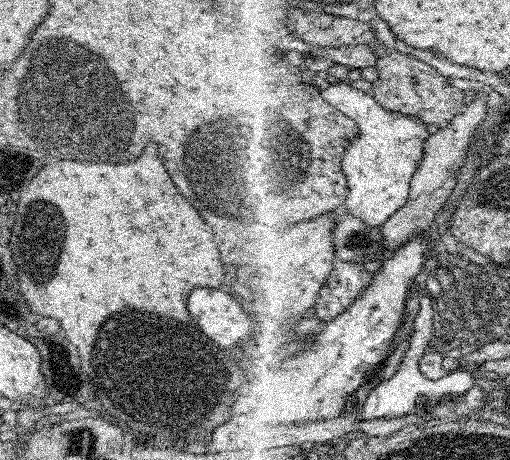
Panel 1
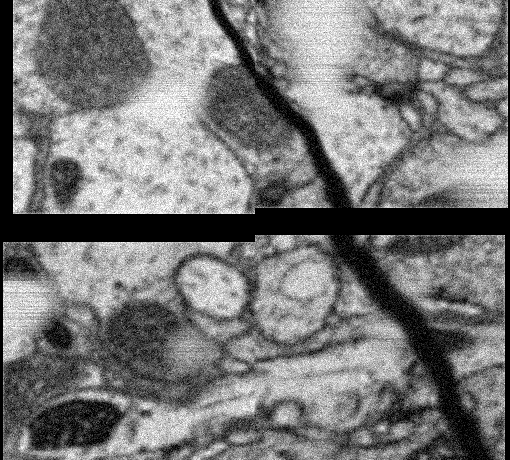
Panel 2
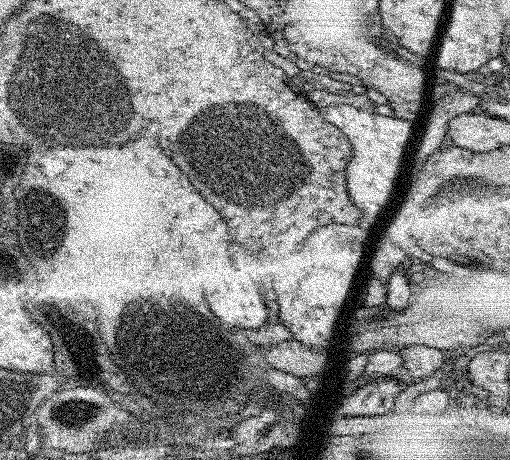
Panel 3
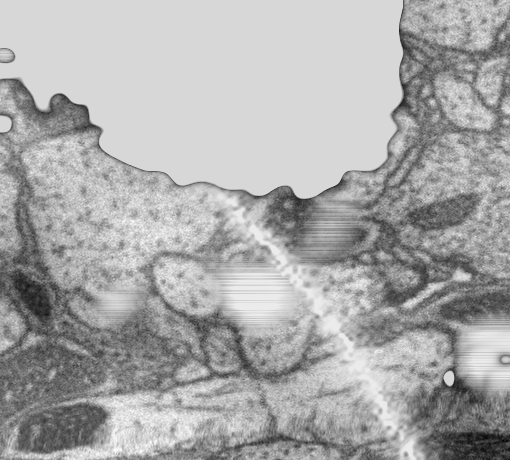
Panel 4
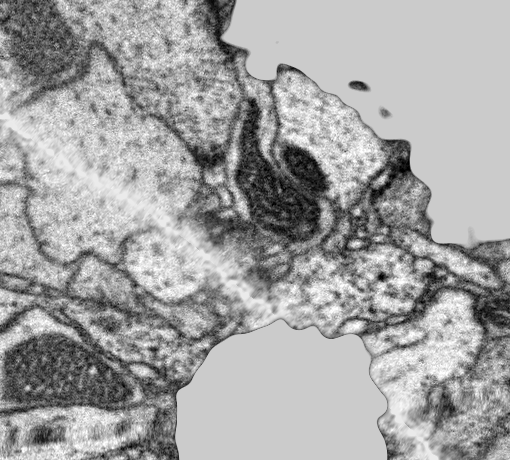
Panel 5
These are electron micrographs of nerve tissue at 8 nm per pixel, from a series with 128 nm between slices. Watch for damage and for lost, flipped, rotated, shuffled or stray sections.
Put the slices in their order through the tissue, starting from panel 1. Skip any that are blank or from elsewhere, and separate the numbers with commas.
1, 3, 2, 4, 5

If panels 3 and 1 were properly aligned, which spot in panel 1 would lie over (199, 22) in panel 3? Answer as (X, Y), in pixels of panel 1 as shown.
(193, 27)

